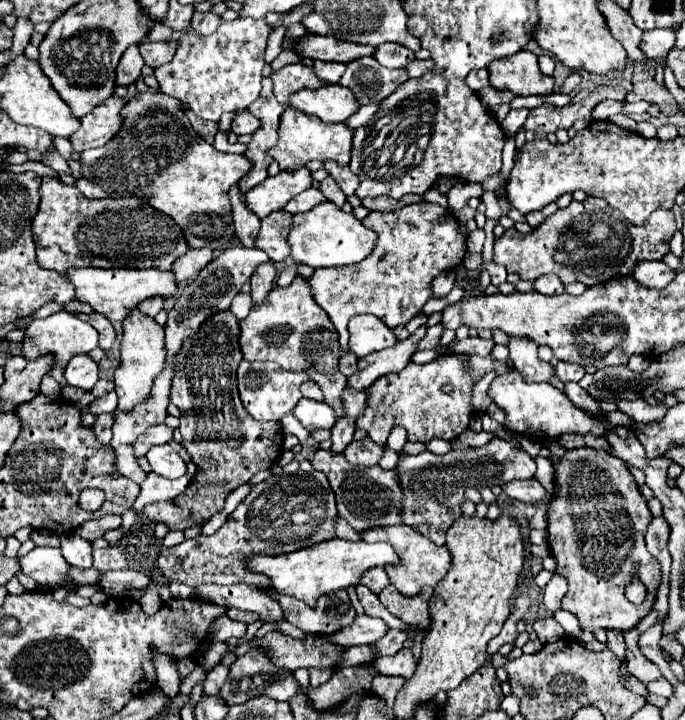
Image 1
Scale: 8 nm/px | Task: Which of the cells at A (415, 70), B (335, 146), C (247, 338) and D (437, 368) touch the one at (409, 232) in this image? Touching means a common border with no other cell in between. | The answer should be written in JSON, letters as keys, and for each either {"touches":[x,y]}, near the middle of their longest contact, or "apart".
{"A":"apart","B":"apart","C":{"touches":[326,314]},"D":"apart"}

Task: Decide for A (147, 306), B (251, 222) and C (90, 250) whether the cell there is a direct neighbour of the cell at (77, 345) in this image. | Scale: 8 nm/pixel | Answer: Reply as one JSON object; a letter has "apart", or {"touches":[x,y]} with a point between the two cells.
{"A":"apart","B":"apart","C":"apart"}

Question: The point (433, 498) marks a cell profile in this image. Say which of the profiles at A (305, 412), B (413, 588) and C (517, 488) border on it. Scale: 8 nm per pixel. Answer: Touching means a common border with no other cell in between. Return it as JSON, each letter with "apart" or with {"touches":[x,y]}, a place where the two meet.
{"A":"apart","B":{"touches":[423,535]},"C":{"touches":[517,479]}}

